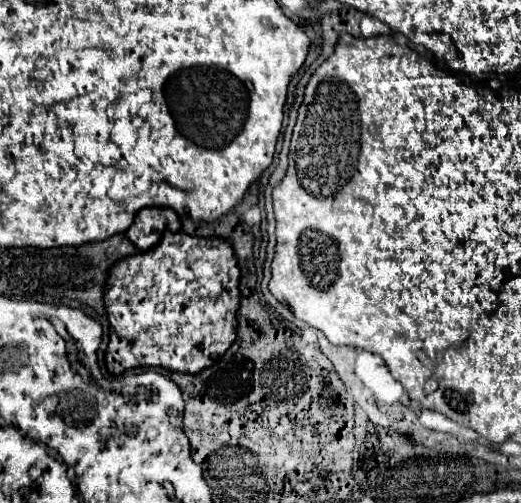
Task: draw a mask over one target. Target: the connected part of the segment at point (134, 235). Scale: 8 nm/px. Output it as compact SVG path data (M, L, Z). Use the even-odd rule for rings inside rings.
M143 208L137 212L135 222L129 226L125 236L139 250L147 250L161 240L165 230L177 232L179 228L181 228L181 222L173 210L169 210L169 208Z

